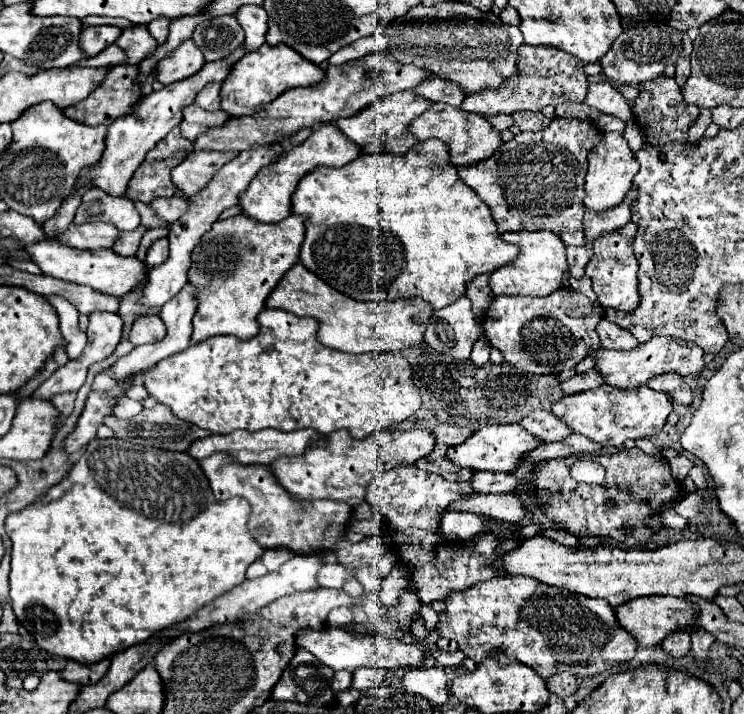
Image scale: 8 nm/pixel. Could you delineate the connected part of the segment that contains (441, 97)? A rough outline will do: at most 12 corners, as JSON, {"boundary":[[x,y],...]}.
{"boundary":[[426,78],[414,94],[430,102],[460,106],[460,88],[442,78]]}

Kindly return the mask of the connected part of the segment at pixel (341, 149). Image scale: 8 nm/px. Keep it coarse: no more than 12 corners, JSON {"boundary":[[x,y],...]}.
{"boundary":[[334,124],[264,166],[238,196],[244,216],[280,222],[316,166],[344,166],[360,148]]}

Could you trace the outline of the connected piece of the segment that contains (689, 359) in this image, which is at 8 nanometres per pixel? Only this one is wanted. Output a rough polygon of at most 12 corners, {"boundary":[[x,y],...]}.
{"boundary":[[672,336],[600,350],[606,384],[636,388],[674,372],[700,374],[704,350]]}

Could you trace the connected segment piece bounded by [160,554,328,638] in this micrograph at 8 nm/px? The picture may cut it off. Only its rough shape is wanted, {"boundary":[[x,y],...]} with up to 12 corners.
{"boundary":[[294,556],[280,570],[244,580],[190,620],[174,638],[240,620],[268,602],[316,590],[324,558]]}

